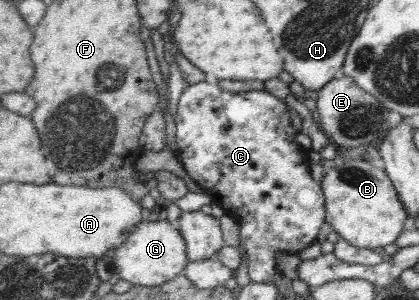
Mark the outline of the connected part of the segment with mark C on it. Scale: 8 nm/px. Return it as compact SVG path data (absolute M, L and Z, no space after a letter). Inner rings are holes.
M209 78L204 82L186 85L180 100L178 100L178 112L175 118L175 137L177 158L182 162L184 170L188 176L200 185L206 195L211 195L214 201L223 208L226 214L233 217L240 227L240 245L246 250L248 255L248 274L252 282L272 283L281 278L279 270L276 268L276 253L297 253L308 246L316 243L320 228L325 222L326 209L324 208L324 193L321 184L317 184L310 175L310 161L307 157L308 148L304 148L295 140L296 131L290 122L290 108L283 100L268 93L265 89L256 89L248 92L232 93L222 90L215 80Z

